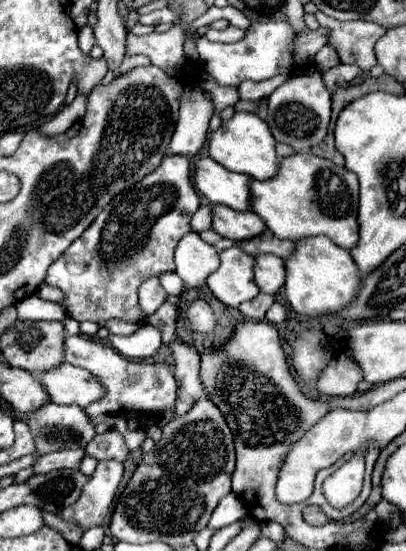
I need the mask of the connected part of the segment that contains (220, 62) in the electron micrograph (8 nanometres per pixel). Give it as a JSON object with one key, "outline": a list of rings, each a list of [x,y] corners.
{"outline":[[[268,21],[268,23],[252,23],[246,31],[246,37],[238,43],[212,43],[206,37],[198,37],[198,55],[200,63],[208,75],[216,79],[218,85],[238,87],[242,81],[264,81],[276,77],[278,73],[292,71],[292,39],[294,31],[284,21]]]}

